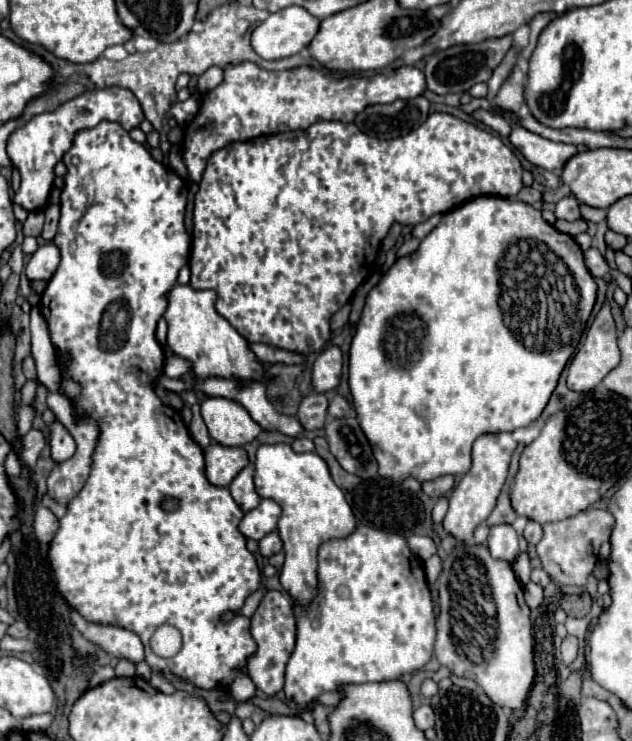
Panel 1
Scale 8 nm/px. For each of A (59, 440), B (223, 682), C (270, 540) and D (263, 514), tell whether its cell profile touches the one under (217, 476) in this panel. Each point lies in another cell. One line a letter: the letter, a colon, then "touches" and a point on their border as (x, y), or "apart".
A: apart
B: touches (205, 473)
C: apart
D: apart

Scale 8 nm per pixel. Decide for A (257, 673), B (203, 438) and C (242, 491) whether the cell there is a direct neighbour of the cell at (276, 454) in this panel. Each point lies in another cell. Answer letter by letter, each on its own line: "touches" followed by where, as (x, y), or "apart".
A: touches (288, 596)
B: apart
C: touches (254, 482)

